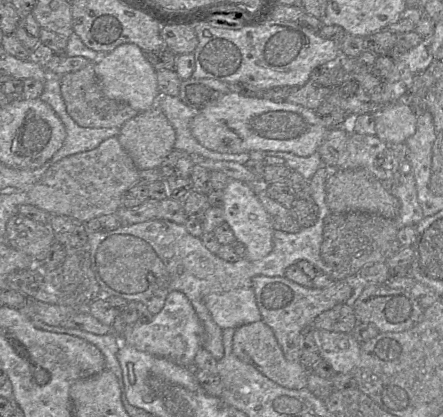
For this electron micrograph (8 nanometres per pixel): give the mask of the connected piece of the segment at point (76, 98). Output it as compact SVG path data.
M89 63L79 71L60 76L60 91L69 116L85 128L120 128L138 112L125 102L107 97L100 89L95 74L94 63Z

